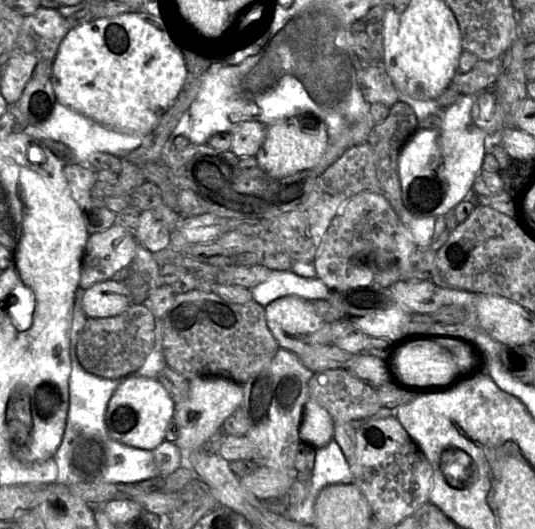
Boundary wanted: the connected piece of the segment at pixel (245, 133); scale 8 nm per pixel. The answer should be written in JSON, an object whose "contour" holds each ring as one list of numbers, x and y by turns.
{"contour":[[257,121,238,123,230,132,230,151,237,157,255,156,266,135,267,125]]}

